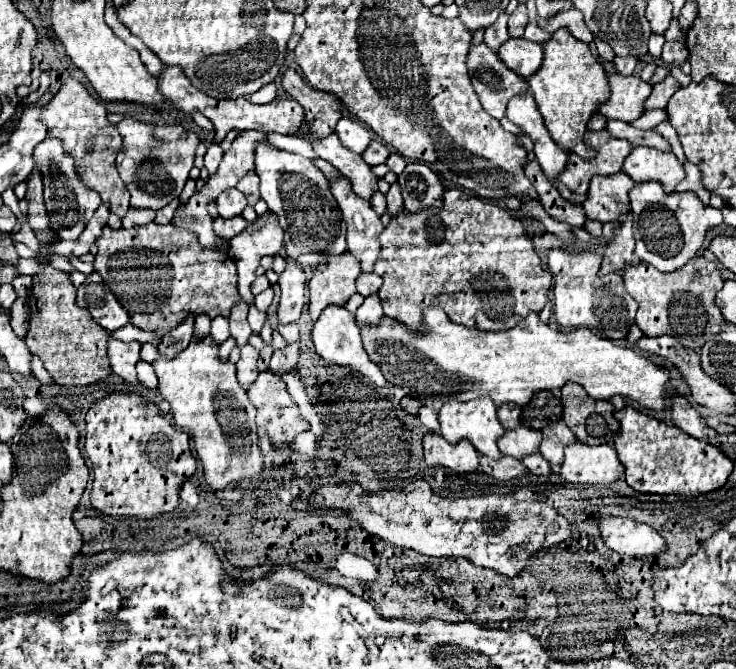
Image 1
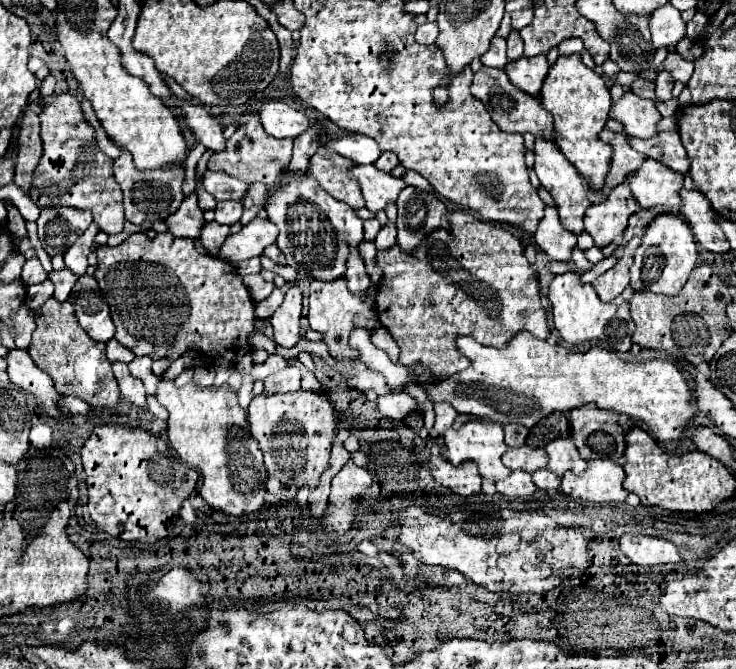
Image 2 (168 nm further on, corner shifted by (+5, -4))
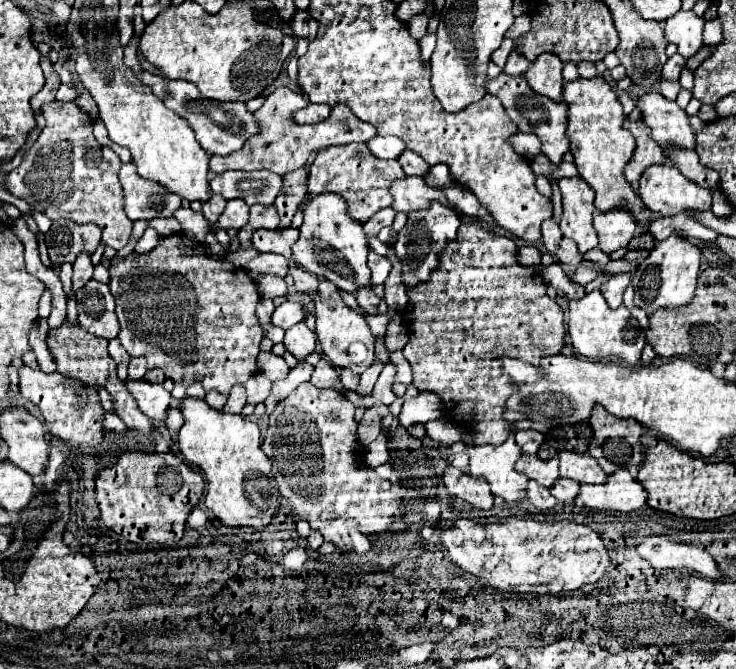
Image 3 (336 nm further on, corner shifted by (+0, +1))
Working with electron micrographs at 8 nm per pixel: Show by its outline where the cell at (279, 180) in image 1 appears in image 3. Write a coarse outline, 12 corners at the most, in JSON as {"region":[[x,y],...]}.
{"region":[[306,197],[296,263],[342,291],[370,283],[362,223]]}

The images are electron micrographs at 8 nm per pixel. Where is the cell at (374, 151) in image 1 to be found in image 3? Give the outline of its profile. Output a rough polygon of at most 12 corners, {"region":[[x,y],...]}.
{"region":[[412,151],[398,157],[406,175],[424,175],[428,165]]}

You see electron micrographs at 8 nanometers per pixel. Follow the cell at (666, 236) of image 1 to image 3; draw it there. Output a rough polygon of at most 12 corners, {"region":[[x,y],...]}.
{"region":[[682,233],[638,265],[634,303],[654,313],[692,301],[702,251]]}

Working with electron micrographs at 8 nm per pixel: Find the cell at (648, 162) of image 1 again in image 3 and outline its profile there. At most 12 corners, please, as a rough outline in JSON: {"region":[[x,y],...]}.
{"region":[[650,165],[638,197],[662,217],[708,211],[708,189],[672,165]]}

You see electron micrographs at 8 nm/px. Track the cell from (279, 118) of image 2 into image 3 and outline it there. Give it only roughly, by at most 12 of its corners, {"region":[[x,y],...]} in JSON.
{"region":[[308,105],[294,113],[298,125],[320,123],[330,115],[328,105]]}

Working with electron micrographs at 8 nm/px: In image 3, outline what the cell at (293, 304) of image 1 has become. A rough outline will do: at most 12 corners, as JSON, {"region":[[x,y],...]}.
{"region":[[304,321],[286,329],[284,345],[302,359],[316,349],[316,333]]}

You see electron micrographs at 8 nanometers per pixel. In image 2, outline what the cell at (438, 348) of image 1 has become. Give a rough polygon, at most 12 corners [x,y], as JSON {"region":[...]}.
{"region":[[457,338],[471,366],[417,382],[459,414],[533,428],[597,404],[675,452],[697,416],[669,360]]}

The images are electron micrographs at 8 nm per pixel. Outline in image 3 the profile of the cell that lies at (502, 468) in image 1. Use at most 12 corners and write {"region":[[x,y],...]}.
{"region":[[528,481],[526,497],[540,509],[550,511],[556,499],[536,481]]}

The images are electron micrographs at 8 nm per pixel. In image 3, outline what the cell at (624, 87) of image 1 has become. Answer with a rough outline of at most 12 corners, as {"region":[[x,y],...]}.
{"region":[[660,93],[636,107],[652,139],[694,149],[688,115]]}

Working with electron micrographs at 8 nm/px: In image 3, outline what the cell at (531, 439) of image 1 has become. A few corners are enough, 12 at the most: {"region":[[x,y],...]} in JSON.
{"region":[[524,453],[516,469],[544,487],[558,479],[558,459]]}

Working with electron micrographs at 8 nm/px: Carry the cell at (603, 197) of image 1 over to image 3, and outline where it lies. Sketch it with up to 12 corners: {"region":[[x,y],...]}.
{"region":[[624,207],[594,213],[600,249],[612,253],[638,233]]}

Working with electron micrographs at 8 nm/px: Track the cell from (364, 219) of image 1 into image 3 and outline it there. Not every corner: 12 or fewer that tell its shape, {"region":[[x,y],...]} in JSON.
{"region":[[372,285],[354,291],[358,305],[366,313],[376,313],[380,297]]}

